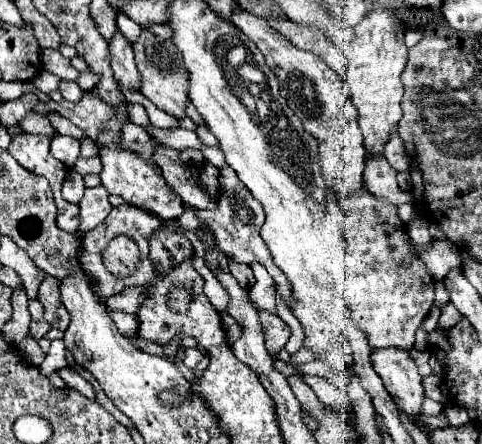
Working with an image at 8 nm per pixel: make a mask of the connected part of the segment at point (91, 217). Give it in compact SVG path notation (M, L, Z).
M95 186L95 188L87 188L81 202L79 202L79 208L81 208L81 226L79 226L79 232L85 232L85 230L93 230L97 224L101 224L107 214L111 212L111 202L107 200L109 194L107 190L103 190L103 186Z

